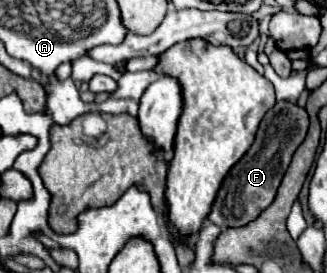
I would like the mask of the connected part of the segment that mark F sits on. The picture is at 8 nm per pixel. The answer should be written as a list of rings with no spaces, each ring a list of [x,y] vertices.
[[[279,100],[263,118],[255,142],[243,154],[243,158],[225,176],[217,198],[211,206],[209,220],[221,228],[237,228],[255,220],[275,198],[277,186],[291,162],[293,152],[303,142],[309,128],[309,116],[299,104]]]

